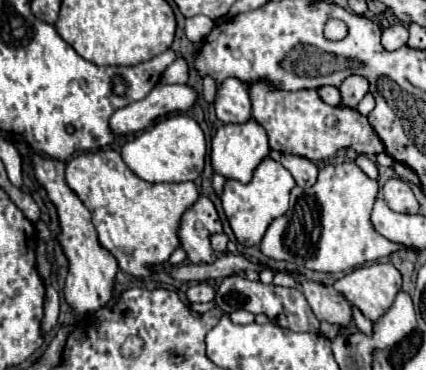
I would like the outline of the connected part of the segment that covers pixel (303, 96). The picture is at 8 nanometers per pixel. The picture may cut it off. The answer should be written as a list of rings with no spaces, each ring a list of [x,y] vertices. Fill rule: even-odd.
[[[257,79],[247,85],[247,91],[253,103],[253,117],[267,131],[271,149],[301,155],[311,161],[329,159],[345,147],[363,155],[377,155],[383,151],[383,145],[379,143],[379,137],[375,135],[367,117],[363,117],[357,109],[327,105],[319,97],[317,89],[289,93],[275,87],[269,79]],[[331,117],[335,117],[337,121],[333,123]]]

